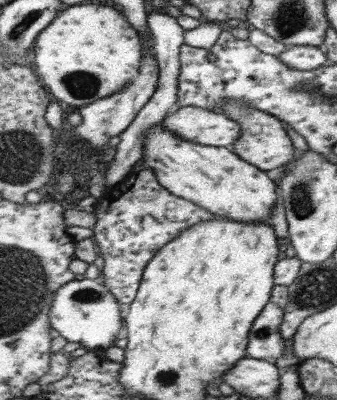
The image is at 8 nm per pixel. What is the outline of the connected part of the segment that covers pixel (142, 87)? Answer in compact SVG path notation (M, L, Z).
M148 47L144 50L144 59L141 63L141 71L137 81L130 84L125 90L118 91L117 94L110 95L105 99L85 106L78 112L82 115L83 122L73 132L78 136L86 139L92 149L100 149L107 145L112 137L116 137L123 131L129 129L133 121L141 114L142 109L150 102L150 99L158 91L158 83L160 83L161 69L156 59L154 49Z

